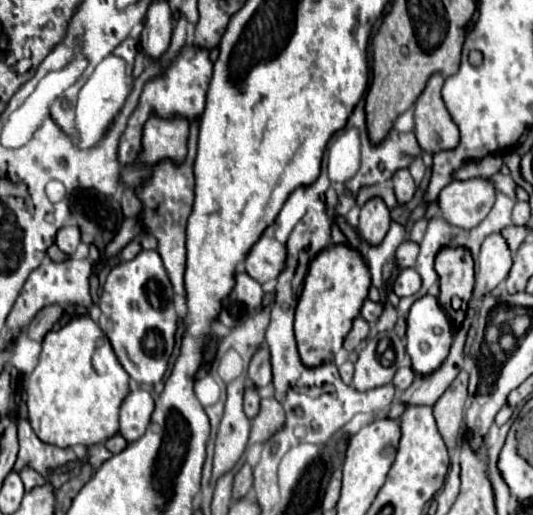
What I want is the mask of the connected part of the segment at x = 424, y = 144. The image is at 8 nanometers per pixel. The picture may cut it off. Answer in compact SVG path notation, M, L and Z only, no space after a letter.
M435 72L415 102L415 136L419 146L429 154L459 146L459 128L445 108L441 86L443 76Z

